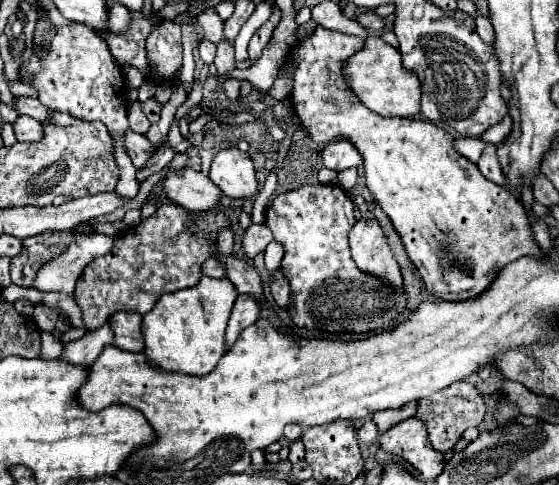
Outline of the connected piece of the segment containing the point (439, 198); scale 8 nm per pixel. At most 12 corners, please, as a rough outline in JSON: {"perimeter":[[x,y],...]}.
{"perimeter":[[320,25],[282,61],[314,143],[346,139],[426,289],[472,299],[526,211],[432,121],[380,117]]}

